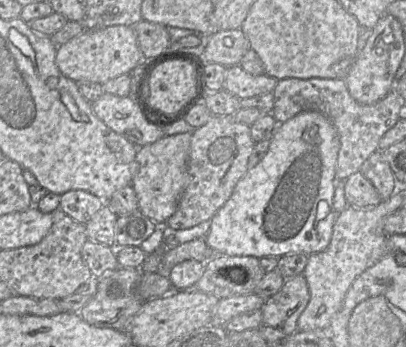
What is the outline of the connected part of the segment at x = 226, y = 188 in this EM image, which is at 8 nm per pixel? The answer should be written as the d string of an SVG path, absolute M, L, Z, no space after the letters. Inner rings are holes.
M213 115L209 121L192 132L187 164L187 185L176 211L165 222L175 230L188 229L203 221L211 220L230 198L237 182L248 170L248 160L255 143L251 138L250 126L236 122L233 115Z

